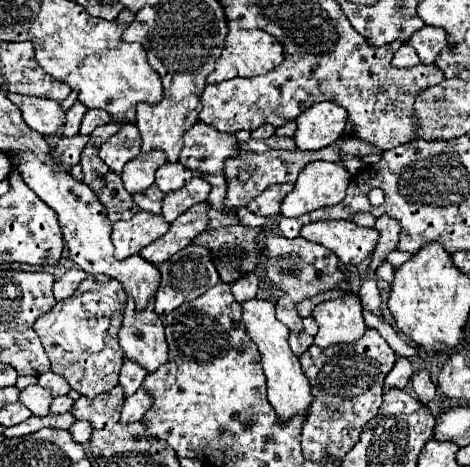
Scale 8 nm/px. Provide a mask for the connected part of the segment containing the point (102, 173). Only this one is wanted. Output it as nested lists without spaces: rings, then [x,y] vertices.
[[[107,123],[103,127],[97,127],[91,133],[91,139],[81,153],[81,167],[83,167],[83,183],[87,183],[99,197],[99,201],[107,209],[109,221],[119,219],[131,219],[139,207],[133,203],[131,195],[125,191],[121,177],[113,173],[97,155],[103,141],[113,137],[121,129],[119,123]]]

